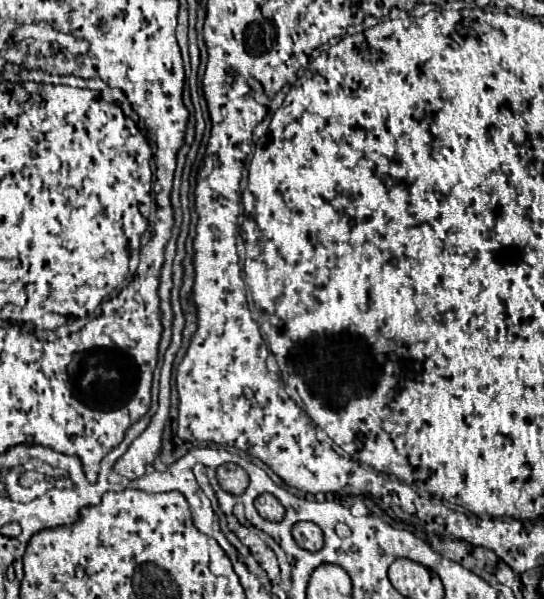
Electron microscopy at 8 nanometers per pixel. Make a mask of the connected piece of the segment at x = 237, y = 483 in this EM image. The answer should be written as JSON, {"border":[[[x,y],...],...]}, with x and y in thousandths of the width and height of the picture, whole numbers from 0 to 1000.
{"border":[[[430,773],[408,776],[397,786],[397,793],[401,793],[404,813],[412,820],[426,823],[426,826],[445,826],[452,820],[452,813],[456,813],[456,793],[452,793],[452,786],[445,780],[430,776]]]}

